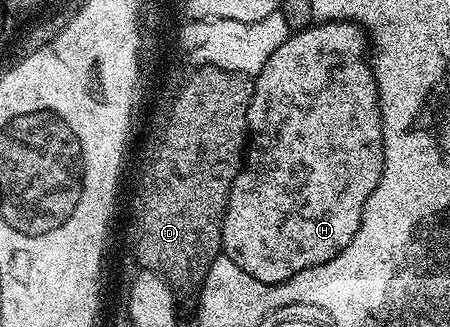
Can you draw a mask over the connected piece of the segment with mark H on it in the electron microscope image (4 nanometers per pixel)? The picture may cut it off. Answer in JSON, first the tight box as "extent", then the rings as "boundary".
{"extent":[221,21,385,285],"boundary":[[[322,21],[290,32],[288,39],[279,47],[275,47],[271,59],[267,59],[266,66],[255,75],[255,80],[252,82],[253,94],[249,100],[247,152],[243,158],[243,168],[229,192],[229,202],[225,208],[225,218],[221,228],[221,248],[224,256],[231,258],[240,269],[247,271],[247,275],[253,276],[255,280],[269,285],[289,281],[307,267],[315,267],[319,263],[327,263],[335,259],[335,255],[343,252],[347,243],[355,239],[355,231],[359,231],[359,223],[363,219],[363,207],[371,191],[375,191],[379,183],[385,158],[381,108],[377,102],[377,84],[366,53],[367,34],[360,25],[351,21]]]}

